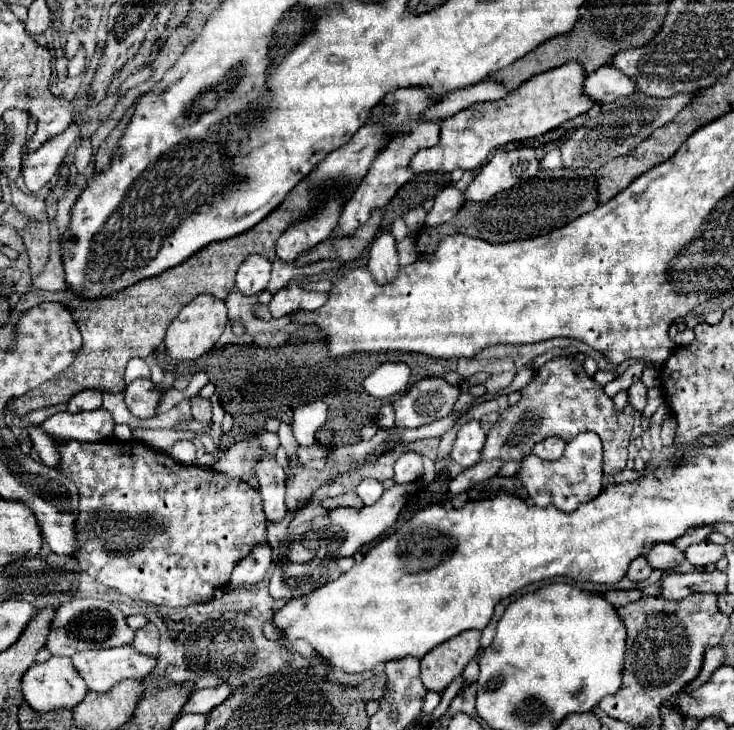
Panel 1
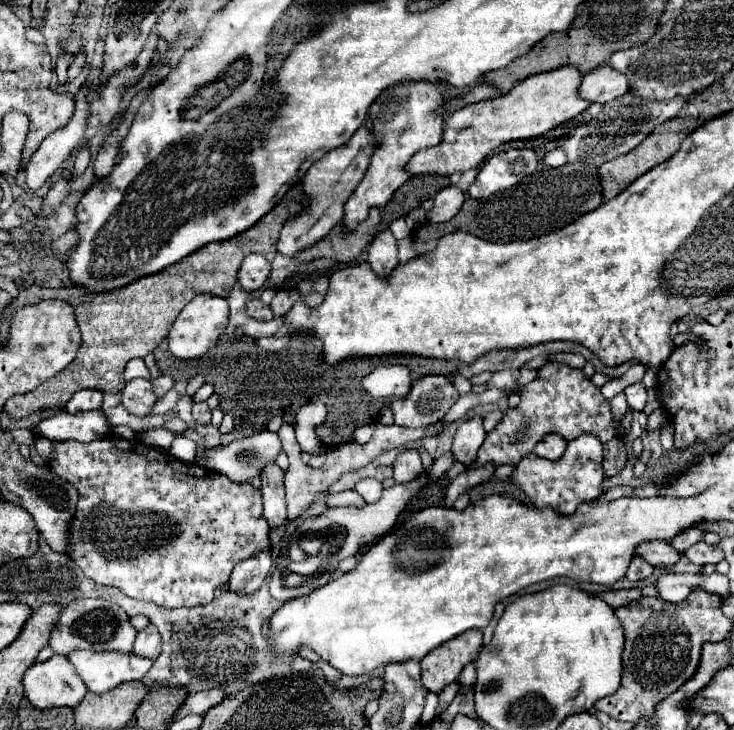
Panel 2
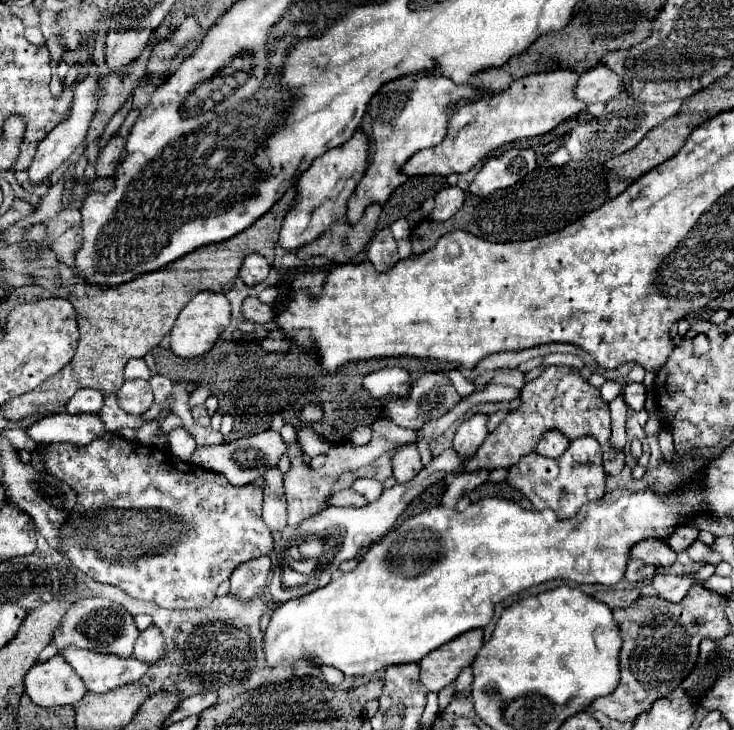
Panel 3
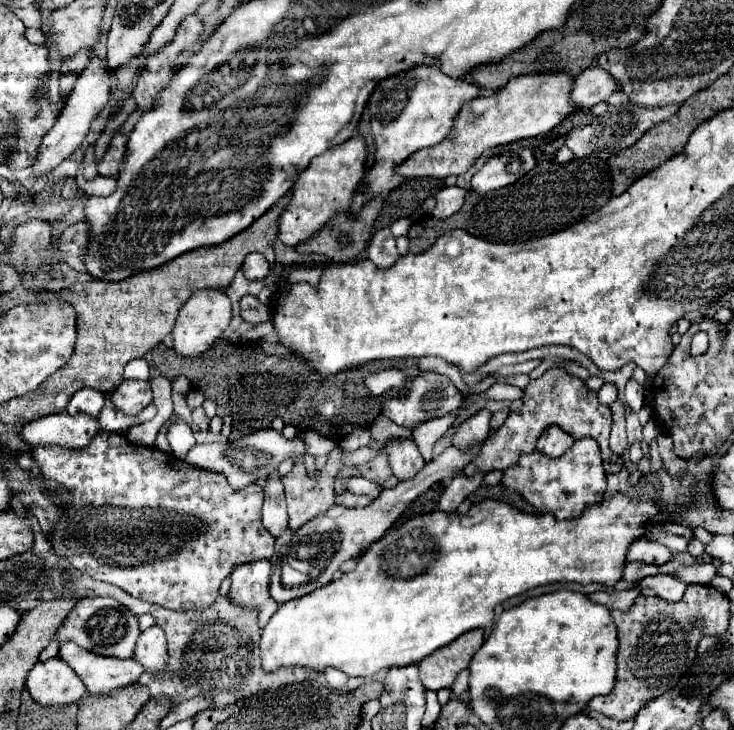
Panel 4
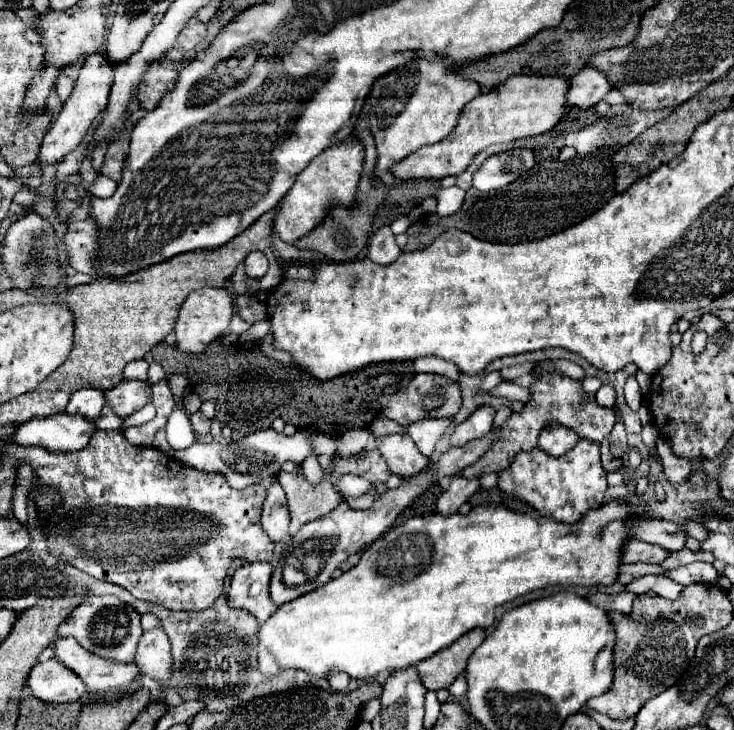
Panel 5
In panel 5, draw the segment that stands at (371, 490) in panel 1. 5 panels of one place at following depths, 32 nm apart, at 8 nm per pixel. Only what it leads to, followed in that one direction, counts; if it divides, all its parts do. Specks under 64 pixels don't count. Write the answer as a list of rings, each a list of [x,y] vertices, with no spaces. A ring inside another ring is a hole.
[[[342,474],[338,478],[338,484],[336,484],[340,496],[362,496],[370,490],[370,482],[356,476],[356,474]]]

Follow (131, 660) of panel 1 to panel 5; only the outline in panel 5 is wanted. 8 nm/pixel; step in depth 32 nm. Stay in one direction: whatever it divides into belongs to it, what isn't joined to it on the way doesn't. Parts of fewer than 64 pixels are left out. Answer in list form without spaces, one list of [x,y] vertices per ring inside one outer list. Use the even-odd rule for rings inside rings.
[[[56,638],[54,658],[74,670],[88,690],[108,690],[112,686],[122,686],[140,672],[134,662],[104,662],[102,658],[88,654],[88,650],[78,646],[74,638]]]

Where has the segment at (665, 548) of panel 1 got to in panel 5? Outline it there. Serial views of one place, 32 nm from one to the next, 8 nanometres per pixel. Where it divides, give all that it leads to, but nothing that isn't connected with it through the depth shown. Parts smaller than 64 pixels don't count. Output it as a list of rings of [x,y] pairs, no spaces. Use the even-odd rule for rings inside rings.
[[[630,540],[624,544],[622,552],[622,562],[632,564],[632,562],[650,562],[650,564],[660,564],[668,552],[662,546],[656,544],[646,544],[640,540]]]

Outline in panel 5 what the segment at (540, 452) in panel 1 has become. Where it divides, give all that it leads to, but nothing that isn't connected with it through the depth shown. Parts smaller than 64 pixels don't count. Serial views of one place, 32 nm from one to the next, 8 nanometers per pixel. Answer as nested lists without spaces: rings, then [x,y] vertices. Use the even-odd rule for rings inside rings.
[[[546,424],[544,430],[540,432],[538,448],[542,448],[550,456],[562,456],[572,446],[576,446],[578,440],[580,436],[572,428],[560,426],[560,424]]]

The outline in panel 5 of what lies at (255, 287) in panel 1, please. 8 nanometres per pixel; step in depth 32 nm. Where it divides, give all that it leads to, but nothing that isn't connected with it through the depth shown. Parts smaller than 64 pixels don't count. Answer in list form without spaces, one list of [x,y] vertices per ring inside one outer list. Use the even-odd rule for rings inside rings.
[[[250,252],[244,260],[248,278],[262,278],[268,272],[268,258],[262,252]]]

